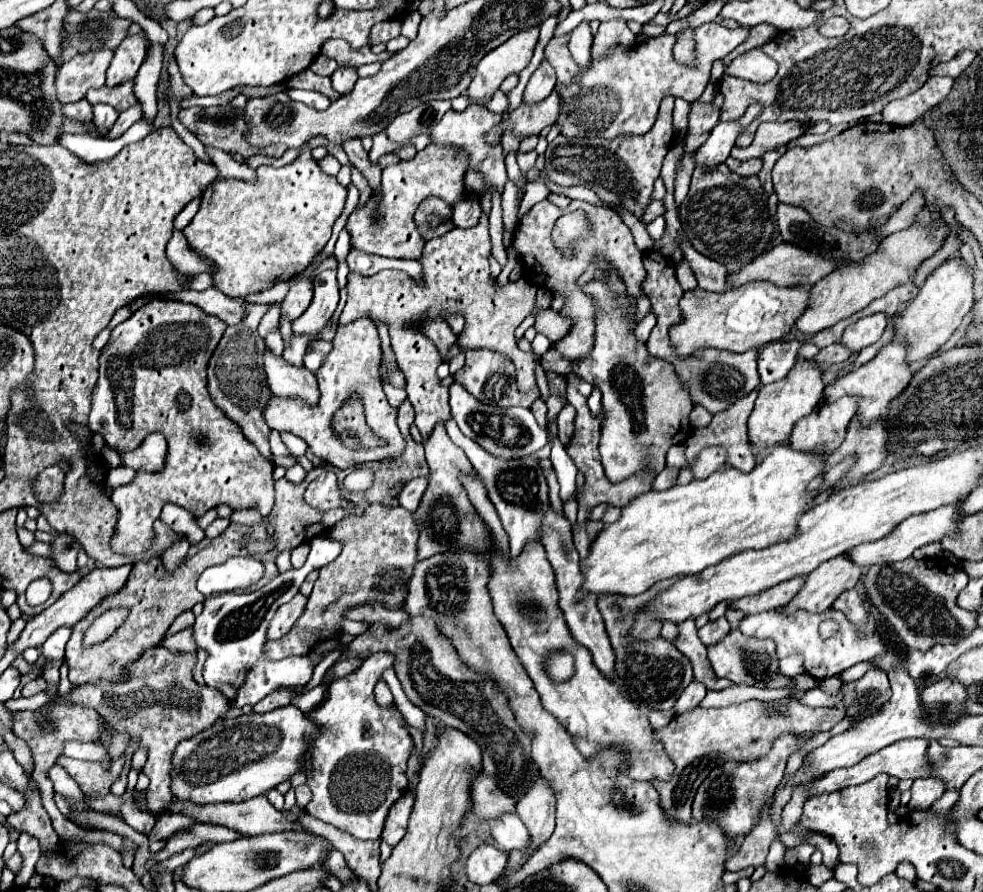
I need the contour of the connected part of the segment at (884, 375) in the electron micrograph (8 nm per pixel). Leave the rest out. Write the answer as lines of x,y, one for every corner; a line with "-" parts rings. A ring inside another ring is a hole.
891,341
889,345
885,345
877,357
865,365
861,365
859,369
847,373
845,377
837,379
833,385
825,387
825,401
835,401
839,397
847,395
859,395
859,409
857,415
861,419
861,423
875,423
877,419
881,419
883,413
887,413
887,407
891,403
891,399
899,397
901,391
905,391
907,383
913,379
915,375
915,367
911,367
907,363
907,345
903,341

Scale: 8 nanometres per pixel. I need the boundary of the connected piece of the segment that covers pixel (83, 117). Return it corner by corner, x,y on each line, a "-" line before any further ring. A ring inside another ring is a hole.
81,99
77,103
67,103
63,105
63,113
71,119
77,119
77,121
85,121
85,123
91,123
91,105

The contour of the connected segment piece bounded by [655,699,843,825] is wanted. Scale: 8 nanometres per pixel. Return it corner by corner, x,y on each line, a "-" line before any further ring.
779,699
783,717
781,719
769,719
763,715
763,703
761,701
745,701
739,705
731,705
725,709
701,709
687,711
683,715
675,715
675,719
655,731
657,741
663,743
667,755
675,763
675,773
669,781
655,779
655,789
661,799
663,813
679,823
691,823
691,803
693,795
703,783
703,779
709,775
713,767
717,767
721,761
749,761
765,755
769,751
769,745
775,737
781,733
793,733
801,735
805,731
829,731
835,723
843,719
843,709
825,709
825,707
807,707
799,705
795,699

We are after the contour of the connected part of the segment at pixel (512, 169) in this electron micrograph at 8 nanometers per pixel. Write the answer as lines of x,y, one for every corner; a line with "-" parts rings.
511,151
507,153
505,157
505,163
507,163
507,173
509,173
509,179
515,181
523,191
525,191
525,179
521,177
521,171
519,171
519,165
517,165
517,151

